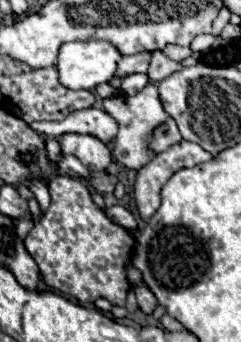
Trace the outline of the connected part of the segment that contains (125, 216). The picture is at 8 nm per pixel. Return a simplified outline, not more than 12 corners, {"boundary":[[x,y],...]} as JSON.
{"boundary":[[122,206],[106,210],[112,222],[136,230],[138,222]]}

